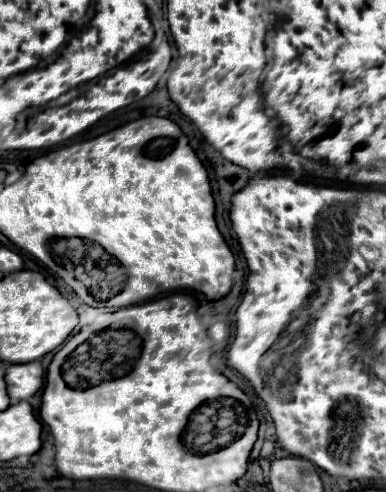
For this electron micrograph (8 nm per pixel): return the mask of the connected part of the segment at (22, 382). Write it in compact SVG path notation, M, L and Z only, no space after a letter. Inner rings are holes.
M28 362L28 364L10 364L6 368L6 384L10 398L26 400L32 398L40 386L42 386L42 364L40 362Z

